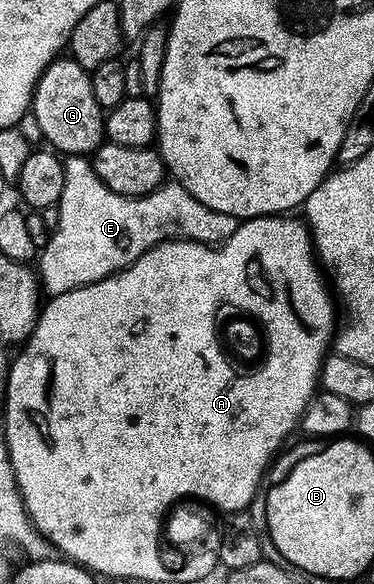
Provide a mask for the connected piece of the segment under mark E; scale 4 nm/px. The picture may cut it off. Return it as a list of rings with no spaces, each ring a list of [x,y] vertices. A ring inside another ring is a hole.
[[[68,156],[63,159],[63,163],[64,183],[58,203],[60,215],[56,218],[56,226],[54,222],[48,241],[38,254],[38,281],[45,295],[60,296],[56,294],[68,294],[71,290],[76,292],[85,286],[94,286],[103,278],[109,278],[116,271],[123,270],[149,247],[156,246],[159,242],[187,240],[218,244],[238,225],[234,216],[226,212],[214,212],[214,208],[206,208],[206,204],[194,200],[194,196],[190,196],[190,192],[186,192],[186,188],[179,184],[162,184],[157,190],[131,198],[106,188],[106,184],[102,184],[100,177],[92,170],[92,163],[87,157]]]

